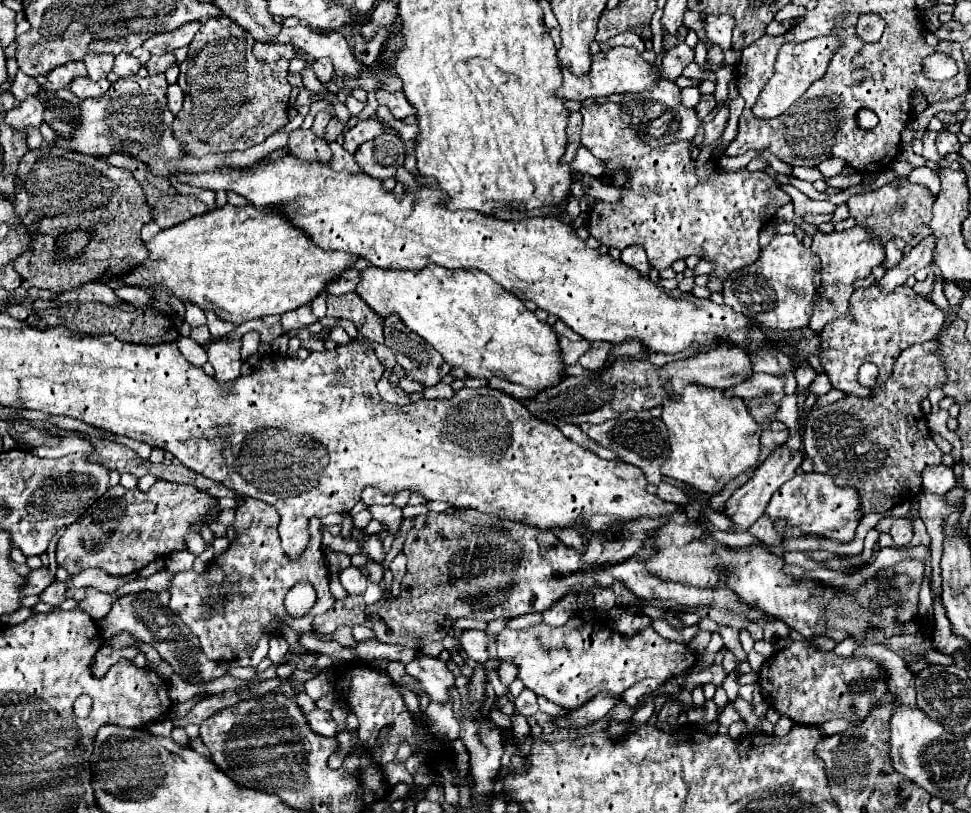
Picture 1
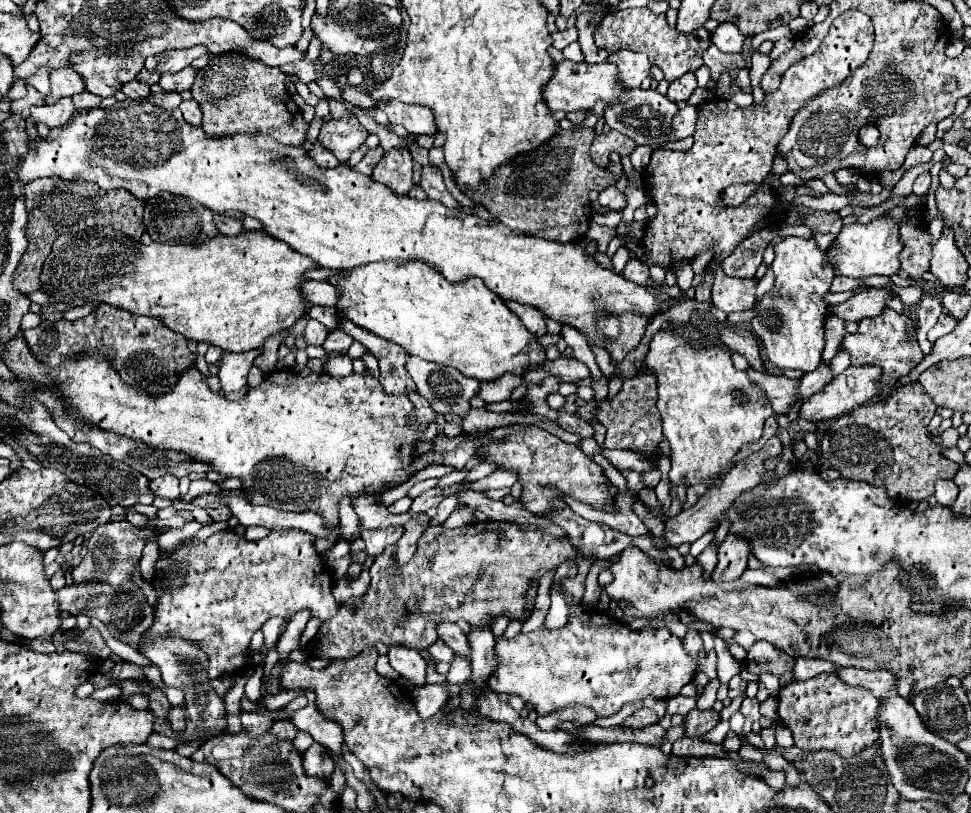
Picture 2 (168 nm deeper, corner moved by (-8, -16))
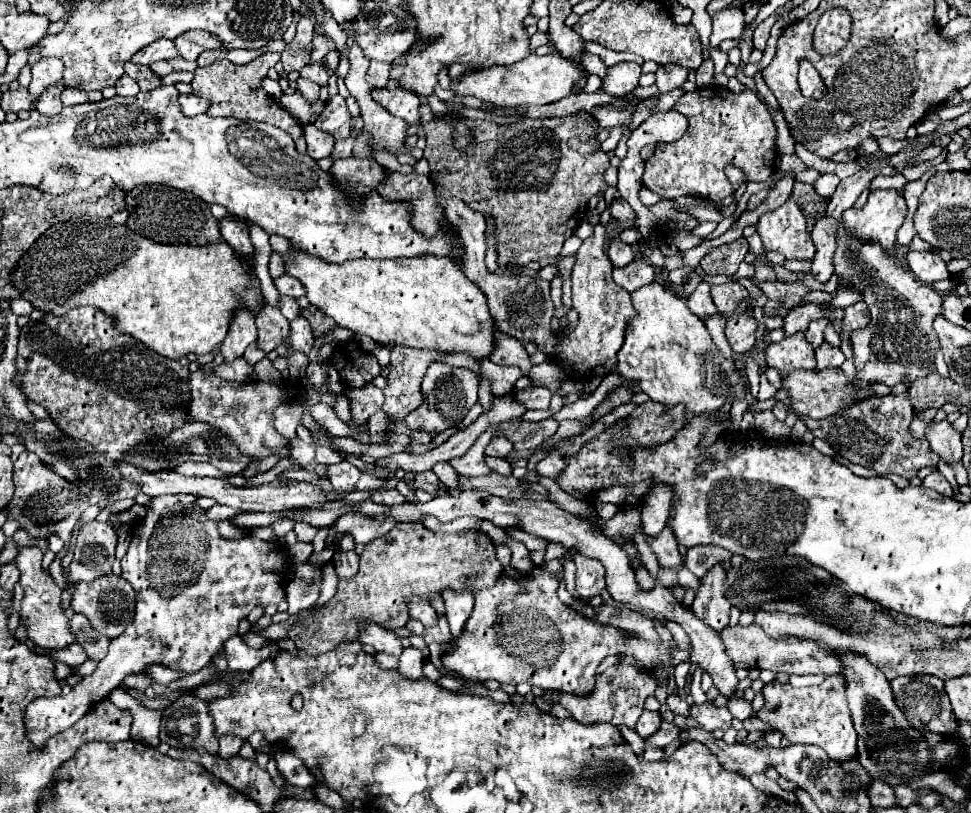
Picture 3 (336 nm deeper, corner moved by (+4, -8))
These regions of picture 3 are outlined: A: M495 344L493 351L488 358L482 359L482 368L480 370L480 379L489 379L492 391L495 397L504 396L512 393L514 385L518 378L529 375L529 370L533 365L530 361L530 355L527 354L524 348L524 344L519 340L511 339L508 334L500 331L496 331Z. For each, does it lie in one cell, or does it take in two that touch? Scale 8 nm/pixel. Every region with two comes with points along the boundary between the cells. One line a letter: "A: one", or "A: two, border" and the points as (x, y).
A: two, border (487, 358), (496, 364), (517, 366), (524, 374)

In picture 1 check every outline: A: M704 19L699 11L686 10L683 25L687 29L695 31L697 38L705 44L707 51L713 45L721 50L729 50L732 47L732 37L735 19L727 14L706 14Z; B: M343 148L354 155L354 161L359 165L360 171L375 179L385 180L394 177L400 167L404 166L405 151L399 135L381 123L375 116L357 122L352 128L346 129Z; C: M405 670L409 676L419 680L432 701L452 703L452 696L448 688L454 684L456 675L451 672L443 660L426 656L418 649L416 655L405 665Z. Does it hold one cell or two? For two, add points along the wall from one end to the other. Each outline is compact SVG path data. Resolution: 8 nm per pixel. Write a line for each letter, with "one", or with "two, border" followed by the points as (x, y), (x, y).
A: two, border (704, 19), (703, 30), (713, 44)
B: two, border (386, 131), (383, 131), (373, 139), (365, 141), (356, 150), (354, 155)
C: one

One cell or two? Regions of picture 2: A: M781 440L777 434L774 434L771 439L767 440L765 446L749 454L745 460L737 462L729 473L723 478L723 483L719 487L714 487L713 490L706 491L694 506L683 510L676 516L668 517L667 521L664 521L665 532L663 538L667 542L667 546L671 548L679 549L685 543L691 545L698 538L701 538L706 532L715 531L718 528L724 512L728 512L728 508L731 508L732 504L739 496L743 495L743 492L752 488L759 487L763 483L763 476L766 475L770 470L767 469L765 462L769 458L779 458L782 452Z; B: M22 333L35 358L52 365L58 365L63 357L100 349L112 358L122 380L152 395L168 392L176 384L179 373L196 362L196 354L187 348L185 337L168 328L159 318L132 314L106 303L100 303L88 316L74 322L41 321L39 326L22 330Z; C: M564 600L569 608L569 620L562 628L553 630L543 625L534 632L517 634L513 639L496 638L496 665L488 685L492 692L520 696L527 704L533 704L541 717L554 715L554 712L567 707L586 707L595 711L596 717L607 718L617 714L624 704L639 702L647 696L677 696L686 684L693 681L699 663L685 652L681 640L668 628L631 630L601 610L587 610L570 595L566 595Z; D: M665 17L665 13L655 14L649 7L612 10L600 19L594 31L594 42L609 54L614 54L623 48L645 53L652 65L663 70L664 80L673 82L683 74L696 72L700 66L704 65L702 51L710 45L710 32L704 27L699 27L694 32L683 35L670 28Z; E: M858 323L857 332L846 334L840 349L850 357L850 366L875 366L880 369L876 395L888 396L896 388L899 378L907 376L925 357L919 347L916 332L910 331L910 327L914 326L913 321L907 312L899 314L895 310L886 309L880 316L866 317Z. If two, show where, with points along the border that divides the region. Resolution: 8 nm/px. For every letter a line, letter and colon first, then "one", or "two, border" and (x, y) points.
A: one
B: one
C: one
D: one
E: one

